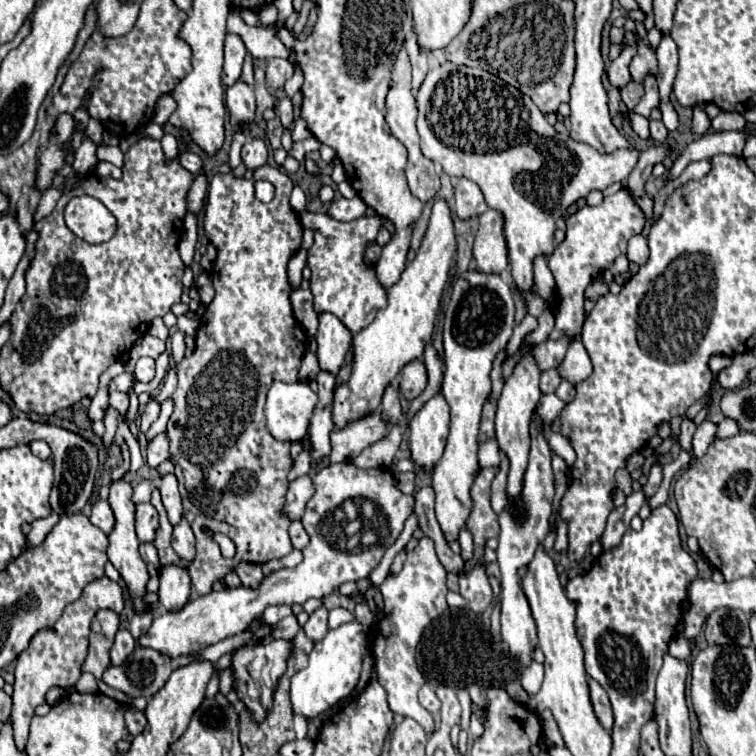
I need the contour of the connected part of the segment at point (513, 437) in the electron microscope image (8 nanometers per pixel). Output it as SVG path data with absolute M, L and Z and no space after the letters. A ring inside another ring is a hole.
M526 355L514 369L514 373L506 379L502 395L498 399L496 409L496 441L500 445L500 451L506 453L510 461L508 471L508 485L506 495L508 497L520 497L520 481L524 479L524 465L528 465L528 449L530 449L530 419L534 413L534 407L540 399L540 369L536 367L534 359Z

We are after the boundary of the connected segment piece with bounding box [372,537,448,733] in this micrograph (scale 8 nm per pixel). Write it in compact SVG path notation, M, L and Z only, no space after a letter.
M422 537L416 545L406 555L404 567L398 575L386 577L386 581L380 585L380 591L384 595L384 615L378 623L380 631L374 637L372 645L372 655L378 671L378 681L388 693L388 705L392 713L410 717L424 725L428 733L434 733L434 721L432 715L418 703L418 689L424 685L424 677L416 667L416 645L422 637L422 631L426 625L436 619L448 605L446 605L446 569L440 565L432 539Z

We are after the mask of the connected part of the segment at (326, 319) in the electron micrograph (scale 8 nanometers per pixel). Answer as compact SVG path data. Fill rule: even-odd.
M322 313L316 343L320 367L330 373L336 373L338 367L344 363L348 345L352 343L352 333L344 329L344 323L338 317L332 317L332 313Z

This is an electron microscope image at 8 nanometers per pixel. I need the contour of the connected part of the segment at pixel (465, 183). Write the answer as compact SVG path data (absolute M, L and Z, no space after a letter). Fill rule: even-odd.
M460 179L454 185L454 211L460 219L468 219L476 215L476 207L482 203L482 191L476 183L468 179Z

